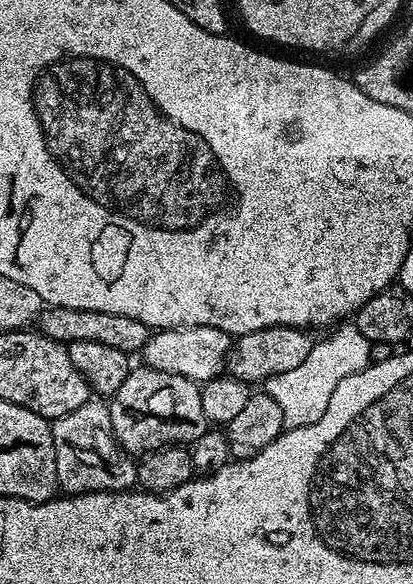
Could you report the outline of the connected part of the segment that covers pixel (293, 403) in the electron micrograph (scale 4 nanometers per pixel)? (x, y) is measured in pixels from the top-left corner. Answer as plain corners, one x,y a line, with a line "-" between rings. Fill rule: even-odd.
354,322
340,323
327,334
327,340
316,339
312,343
301,366
296,366
294,370
285,370
285,374
271,376
265,381
265,392
284,412
284,429
300,428
317,422
321,414
325,414
325,406
329,406
329,398
333,398
337,382
341,382
341,378
349,378
349,374
362,372
370,364
371,341
365,338
365,334
361,334
361,330
357,330

